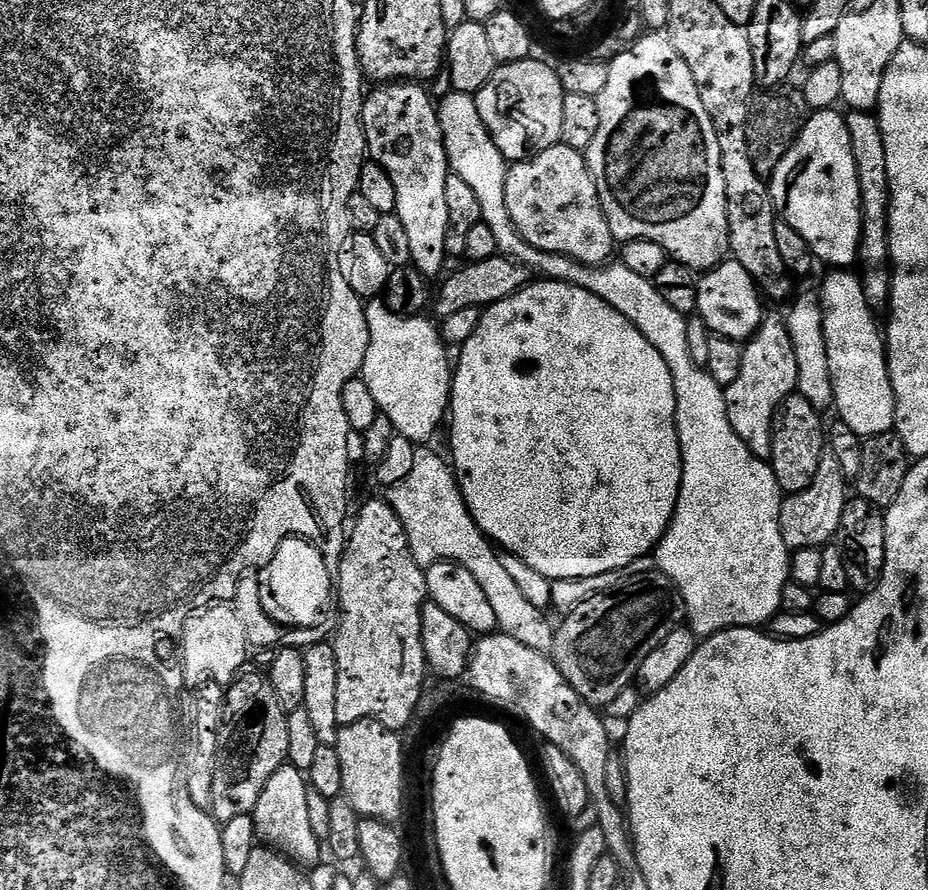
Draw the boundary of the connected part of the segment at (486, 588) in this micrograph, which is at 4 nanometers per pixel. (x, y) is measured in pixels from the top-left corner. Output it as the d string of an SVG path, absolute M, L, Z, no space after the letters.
M417 451L410 475L407 478L402 478L402 482L398 482L392 487L387 493L386 499L392 505L394 514L398 514L398 518L406 530L410 550L421 568L427 570L431 564L445 562L462 565L466 570L470 570L470 574L474 574L478 586L482 586L482 590L486 593L486 598L494 610L497 629L503 635L518 638L518 642L522 642L522 646L530 646L530 650L547 653L551 649L554 624L551 624L536 608L545 607L547 609L551 605L553 581L538 574L538 570L526 566L526 562L522 562L517 556L501 555L497 551L492 541L474 522L464 501L464 495L460 493L460 486L456 482L456 473L445 457L443 460L436 452Z

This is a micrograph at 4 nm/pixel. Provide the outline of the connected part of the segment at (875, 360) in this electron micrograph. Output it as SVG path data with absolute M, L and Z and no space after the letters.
M832 270L824 280L824 289L819 289L820 305L824 311L824 337L826 358L830 358L830 378L834 382L834 412L854 434L862 438L893 431L896 422L896 399L888 373L888 354L882 328L876 325L874 309L866 302L866 294L860 285L859 275L848 270Z

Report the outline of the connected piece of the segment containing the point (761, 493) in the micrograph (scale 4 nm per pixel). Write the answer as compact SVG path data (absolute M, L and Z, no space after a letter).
M451 91L439 101L438 111L440 114L442 134L444 135L444 149L448 155L449 169L451 169L455 176L462 178L462 182L468 183L470 185L470 190L474 190L474 195L478 197L481 221L486 226L490 226L490 230L494 233L494 238L498 241L498 246L500 247L499 255L509 256L511 260L518 261L522 266L528 268L529 273L536 275L537 272L537 277L553 280L554 282L566 282L570 286L578 286L579 288L590 290L590 294L594 294L595 296L601 296L607 304L614 306L614 310L618 310L618 314L630 318L630 322L634 322L634 326L638 326L638 330L642 330L646 342L650 342L650 346L654 346L654 350L658 350L658 354L662 354L666 366L670 366L670 378L674 378L674 394L676 395L676 429L678 430L678 442L680 443L680 453L682 454L682 462L684 465L682 466L682 486L678 494L676 513L672 515L672 525L666 529L664 537L660 539L660 543L657 544L654 549L654 564L659 571L672 579L672 583L676 586L676 591L680 593L680 598L684 602L687 627L691 628L692 631L696 633L697 637L707 638L719 632L724 632L727 628L756 628L757 626L767 625L772 617L775 616L777 612L781 611L780 603L782 602L782 590L790 582L790 549L786 546L786 542L782 538L782 530L780 529L782 493L778 486L778 478L774 478L774 470L772 469L771 463L767 460L758 459L758 457L744 445L742 438L738 438L738 434L734 434L734 426L730 426L730 418L726 414L724 389L721 388L718 382L714 382L714 378L710 373L701 367L701 365L694 362L694 358L690 358L690 341L686 338L689 317L678 314L678 310L674 310L674 306L669 306L666 302L666 298L662 298L662 294L658 294L655 283L646 278L642 278L642 274L634 274L634 270L630 270L630 266L626 266L619 262L609 262L599 266L594 264L580 264L574 258L566 258L558 254L550 254L546 250L532 248L530 242L526 242L526 238L522 238L518 234L518 230L510 218L510 210L506 210L506 178L508 177L510 164L498 150L494 138L490 138L490 134L482 122L482 114L478 114L475 95L467 92Z

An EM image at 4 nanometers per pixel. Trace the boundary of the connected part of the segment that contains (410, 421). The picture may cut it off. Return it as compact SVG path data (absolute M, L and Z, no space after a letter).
M371 299L365 307L367 326L370 330L370 345L361 368L361 379L364 379L380 408L381 415L390 418L393 431L407 440L420 446L435 434L443 418L447 417L452 394L454 366L448 356L448 346L442 339L439 327L424 316L406 317L394 314L383 299Z

